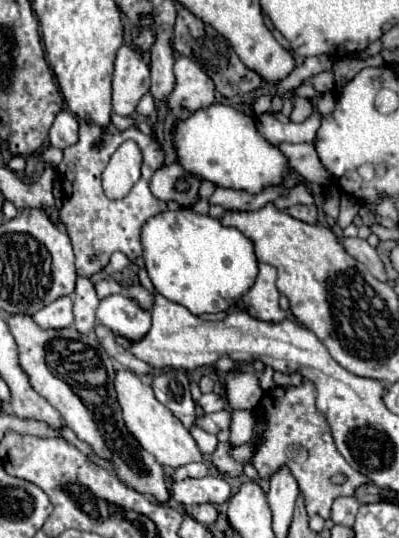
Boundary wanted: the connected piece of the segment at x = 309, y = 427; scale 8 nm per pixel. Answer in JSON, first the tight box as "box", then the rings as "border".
{"box":[253,380,369,518],"border":[[[303,380],[301,386],[293,386],[293,388],[271,388],[263,394],[259,408],[265,412],[265,420],[267,420],[267,430],[263,432],[263,442],[257,446],[255,456],[253,456],[253,466],[257,468],[259,476],[271,476],[281,464],[287,462],[287,466],[291,468],[291,474],[295,476],[295,480],[299,482],[299,490],[305,496],[305,508],[309,516],[321,516],[321,518],[329,518],[331,516],[331,506],[333,500],[341,498],[341,496],[353,496],[353,492],[361,486],[367,484],[369,480],[353,470],[345,458],[337,452],[333,440],[331,440],[331,432],[329,426],[325,422],[325,418],[317,412],[315,408],[315,386],[309,380]]]}

